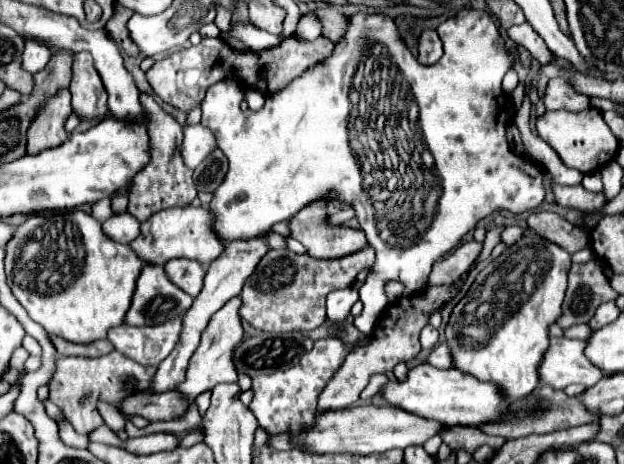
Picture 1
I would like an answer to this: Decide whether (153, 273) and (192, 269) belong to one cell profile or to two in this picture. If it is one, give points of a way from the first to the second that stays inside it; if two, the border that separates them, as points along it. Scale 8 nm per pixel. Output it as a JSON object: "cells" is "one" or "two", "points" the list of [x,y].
{"cells":"two","points":[[164,265],[165,272],[171,279],[171,282],[194,299]]}

